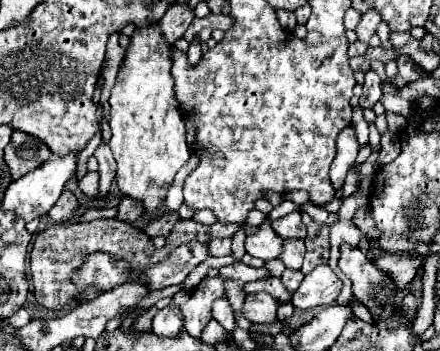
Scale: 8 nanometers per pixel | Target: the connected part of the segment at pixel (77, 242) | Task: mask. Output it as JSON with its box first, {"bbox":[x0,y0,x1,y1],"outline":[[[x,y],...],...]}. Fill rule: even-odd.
{"bbox":[29,219,239,311],"outline":[[[95,219],[89,223],[75,223],[75,225],[53,225],[41,233],[37,233],[35,241],[33,241],[33,249],[29,255],[29,263],[31,263],[31,277],[33,277],[33,287],[35,287],[35,299],[39,305],[43,305],[45,309],[51,311],[61,311],[71,307],[73,297],[77,293],[77,287],[71,283],[71,271],[79,269],[81,261],[89,255],[89,253],[109,253],[111,257],[117,259],[125,259],[129,261],[135,269],[143,269],[145,265],[155,265],[159,261],[163,261],[173,249],[177,249],[183,243],[189,241],[209,241],[213,237],[231,237],[235,231],[239,229],[239,225],[223,225],[223,223],[215,223],[215,225],[201,225],[195,219],[181,219],[177,221],[177,225],[173,225],[169,237],[165,239],[165,245],[161,249],[155,249],[153,241],[149,237],[145,237],[145,233],[125,221],[117,221],[117,219]]]}

